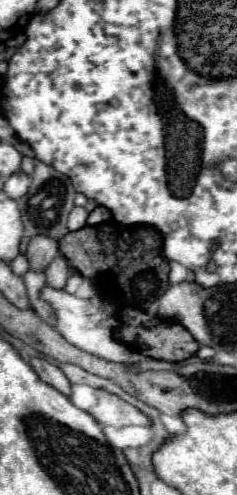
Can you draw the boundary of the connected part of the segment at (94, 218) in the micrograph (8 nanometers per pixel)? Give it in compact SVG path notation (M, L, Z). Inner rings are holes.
M97 206L88 216L87 225L94 226L104 221L110 220L112 217L110 211L104 207Z

